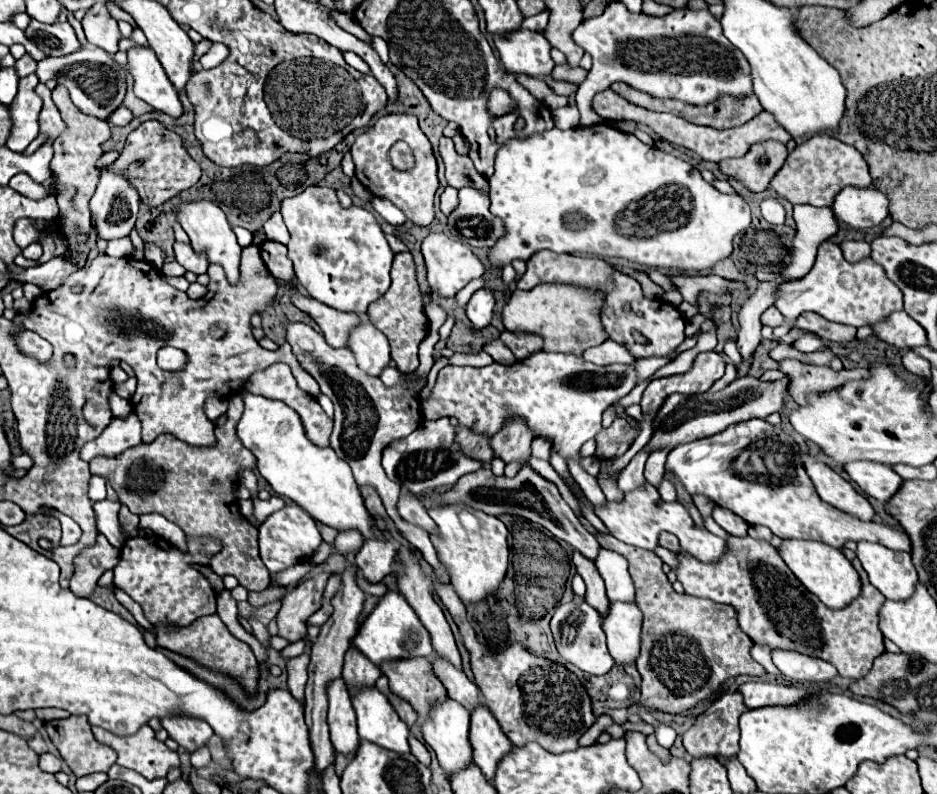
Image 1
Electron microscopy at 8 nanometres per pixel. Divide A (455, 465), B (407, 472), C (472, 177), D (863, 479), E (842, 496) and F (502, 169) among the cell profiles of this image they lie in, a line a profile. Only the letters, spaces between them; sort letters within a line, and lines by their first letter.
A B
C
D
E
F

